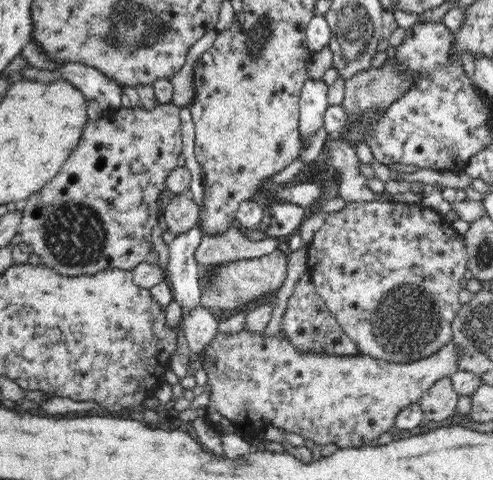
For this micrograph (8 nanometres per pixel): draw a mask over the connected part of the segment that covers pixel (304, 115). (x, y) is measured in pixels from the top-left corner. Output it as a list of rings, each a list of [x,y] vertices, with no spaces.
[[[307,80],[299,100],[300,146],[306,148],[311,138],[323,127],[328,104],[328,86],[324,81]]]

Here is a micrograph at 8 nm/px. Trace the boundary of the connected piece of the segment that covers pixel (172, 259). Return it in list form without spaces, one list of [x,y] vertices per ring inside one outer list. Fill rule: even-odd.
[[[201,218],[194,228],[177,234],[167,244],[169,246],[168,280],[173,292],[173,300],[181,304],[181,312],[185,317],[188,310],[200,305],[200,264],[196,261],[196,253],[202,237]]]

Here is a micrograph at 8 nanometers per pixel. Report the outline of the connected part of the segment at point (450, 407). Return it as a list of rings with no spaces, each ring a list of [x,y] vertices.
[[[446,376],[434,384],[419,400],[424,413],[424,422],[438,423],[454,414],[458,393],[454,390],[451,376]]]

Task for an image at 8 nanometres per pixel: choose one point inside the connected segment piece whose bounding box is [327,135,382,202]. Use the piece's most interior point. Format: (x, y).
(353, 185)

